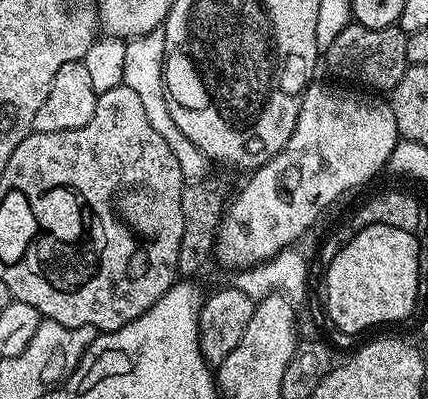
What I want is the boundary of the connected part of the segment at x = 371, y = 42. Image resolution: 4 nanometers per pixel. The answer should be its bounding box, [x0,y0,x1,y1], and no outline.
[324,23,408,91]

